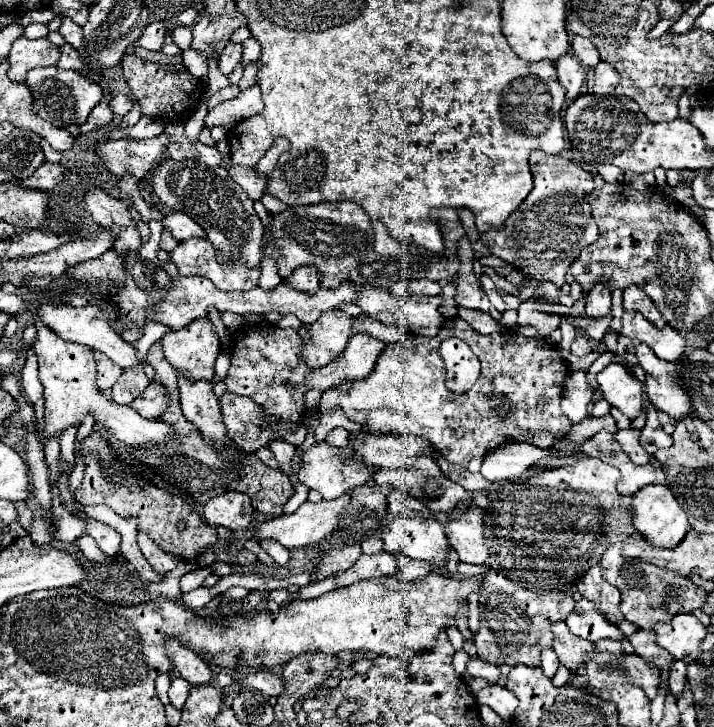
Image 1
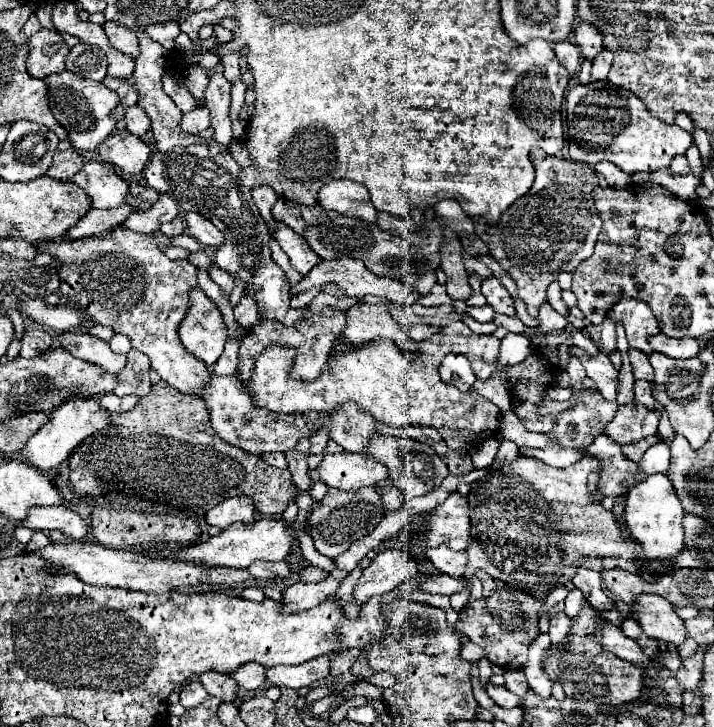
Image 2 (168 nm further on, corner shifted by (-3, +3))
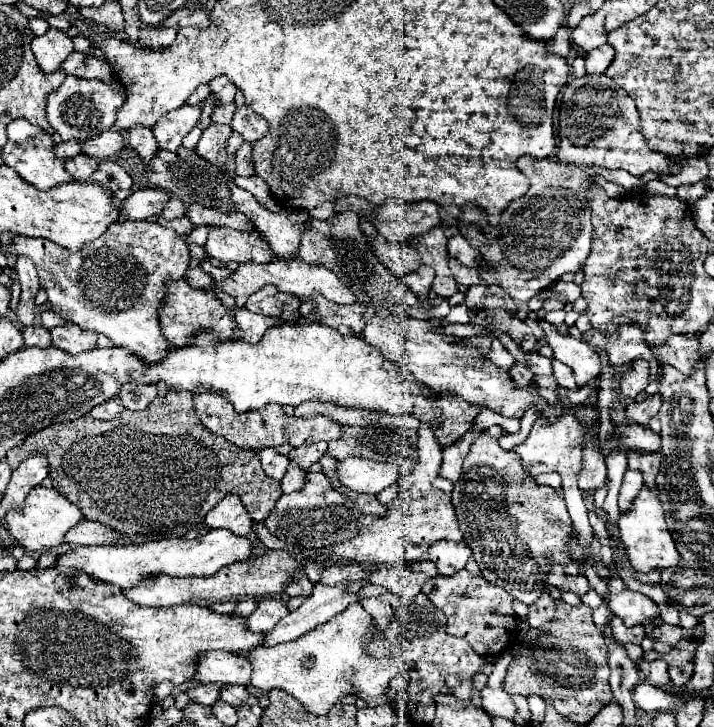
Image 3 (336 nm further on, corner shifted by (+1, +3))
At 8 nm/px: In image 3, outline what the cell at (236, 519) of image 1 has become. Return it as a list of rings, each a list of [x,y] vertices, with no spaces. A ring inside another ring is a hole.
[[[228,495],[222,499],[208,515],[206,515],[206,525],[212,529],[228,529],[236,535],[250,535],[252,533],[252,519],[248,511],[244,509],[242,501],[238,495]]]

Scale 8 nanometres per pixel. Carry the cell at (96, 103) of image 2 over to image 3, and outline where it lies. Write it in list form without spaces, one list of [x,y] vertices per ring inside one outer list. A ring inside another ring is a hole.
[[[68,75],[64,79],[64,83],[54,93],[48,95],[46,117],[48,117],[50,125],[58,131],[62,141],[76,139],[76,141],[84,143],[90,137],[96,137],[98,133],[114,129],[116,111],[118,111],[118,107],[122,107],[124,101],[126,101],[126,97],[120,91],[120,85],[116,81],[114,81],[114,89],[112,89],[110,85],[96,81],[96,79],[80,79],[80,77]]]

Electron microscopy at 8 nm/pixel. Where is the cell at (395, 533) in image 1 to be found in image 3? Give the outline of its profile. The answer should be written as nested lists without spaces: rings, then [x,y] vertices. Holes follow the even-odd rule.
[[[438,541],[434,543],[434,563],[442,575],[454,575],[464,569],[472,549],[466,543]]]

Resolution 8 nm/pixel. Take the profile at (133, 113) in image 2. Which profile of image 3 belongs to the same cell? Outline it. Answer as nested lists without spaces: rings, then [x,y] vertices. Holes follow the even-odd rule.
[[[150,127],[128,129],[128,143],[144,159],[144,163],[148,163],[154,157],[154,153],[158,151],[158,143],[156,143]]]

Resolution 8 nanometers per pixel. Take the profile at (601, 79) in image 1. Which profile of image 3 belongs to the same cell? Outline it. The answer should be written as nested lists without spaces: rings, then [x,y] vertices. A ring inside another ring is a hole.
[[[602,45],[592,49],[586,55],[586,71],[588,73],[604,73],[614,59],[614,49],[610,45]]]

